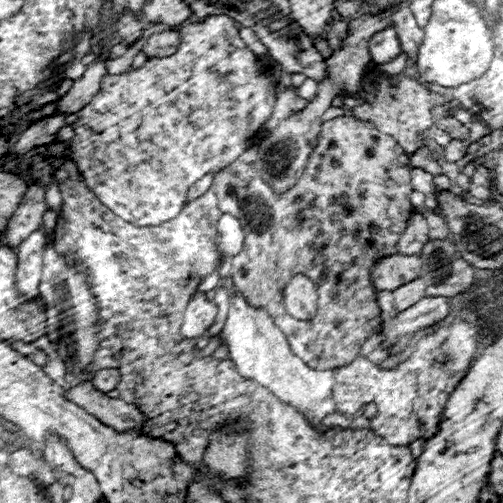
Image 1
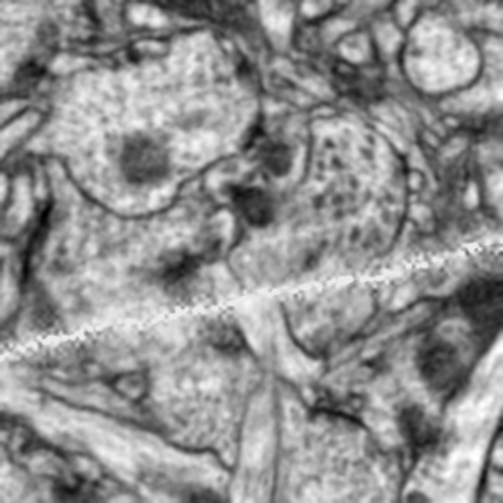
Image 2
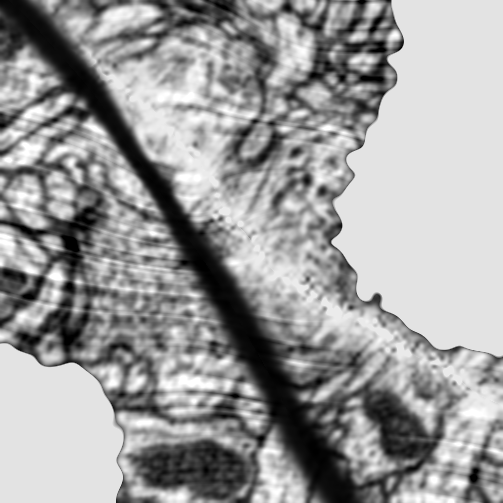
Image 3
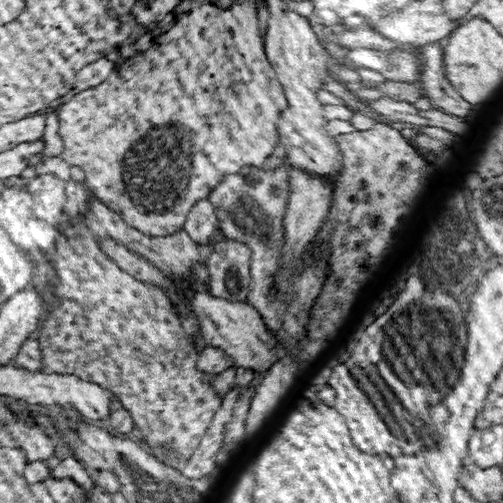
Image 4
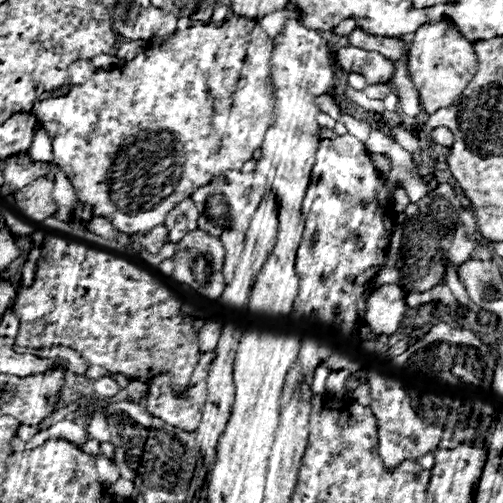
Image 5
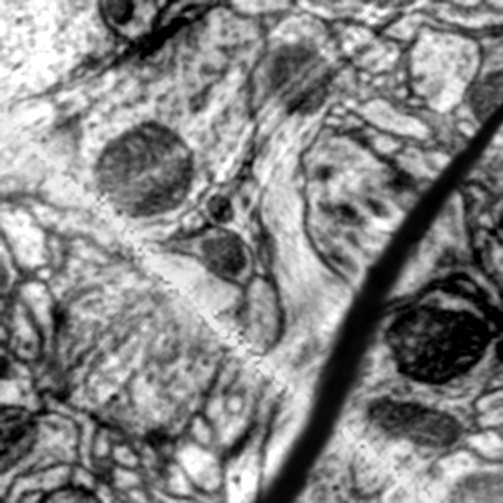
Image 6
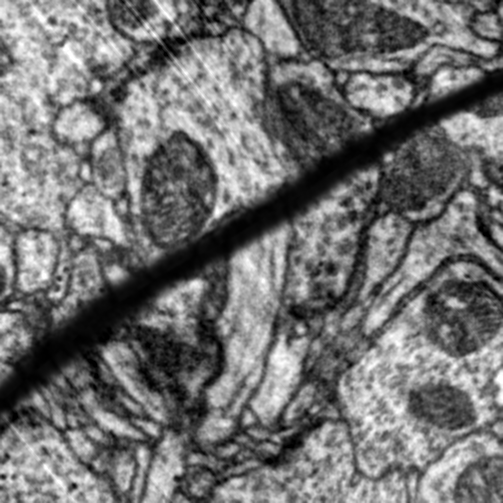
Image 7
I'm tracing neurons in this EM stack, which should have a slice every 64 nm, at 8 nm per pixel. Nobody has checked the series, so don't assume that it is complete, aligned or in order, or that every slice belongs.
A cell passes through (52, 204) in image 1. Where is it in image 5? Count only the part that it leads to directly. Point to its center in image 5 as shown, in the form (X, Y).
(19, 171)

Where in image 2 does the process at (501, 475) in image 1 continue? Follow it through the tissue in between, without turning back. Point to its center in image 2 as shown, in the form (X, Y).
(497, 485)

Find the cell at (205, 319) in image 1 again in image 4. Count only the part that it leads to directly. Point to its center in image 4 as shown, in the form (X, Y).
(212, 360)

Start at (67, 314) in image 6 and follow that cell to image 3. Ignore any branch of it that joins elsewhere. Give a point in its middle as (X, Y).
(144, 266)

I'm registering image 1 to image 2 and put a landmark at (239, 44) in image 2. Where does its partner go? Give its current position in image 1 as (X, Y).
(263, 35)

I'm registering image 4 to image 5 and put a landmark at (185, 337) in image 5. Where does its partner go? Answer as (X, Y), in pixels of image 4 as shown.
(197, 397)

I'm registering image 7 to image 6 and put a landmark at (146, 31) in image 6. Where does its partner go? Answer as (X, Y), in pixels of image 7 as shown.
(165, 36)

